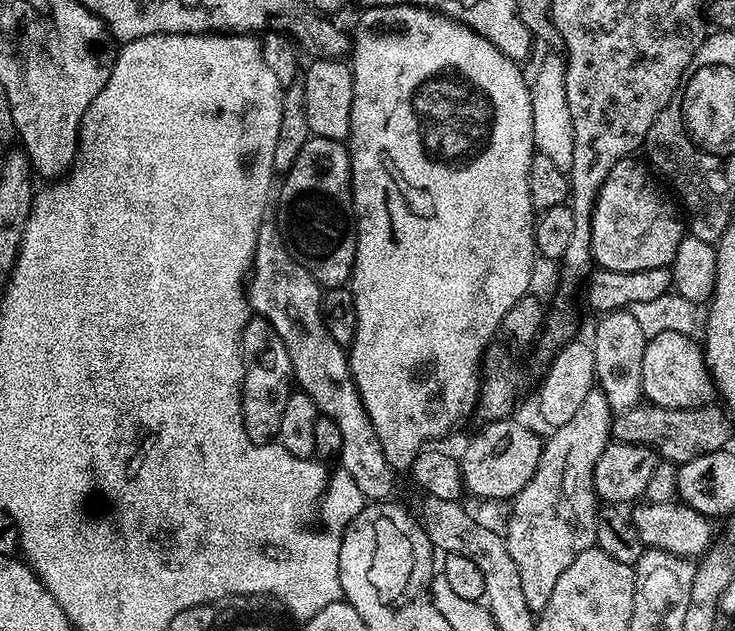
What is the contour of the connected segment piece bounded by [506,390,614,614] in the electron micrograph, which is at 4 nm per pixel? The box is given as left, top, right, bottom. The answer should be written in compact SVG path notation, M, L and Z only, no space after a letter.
M594 390L586 396L586 402L582 402L582 407L575 412L574 418L570 418L570 422L566 422L562 426L558 426L551 433L552 437L544 440L544 449L540 455L538 462L538 470L534 470L534 478L530 478L530 482L526 482L526 486L511 501L512 513L508 516L508 532L506 531L506 539L508 541L508 549L510 550L510 558L514 558L514 563L518 565L518 574L522 577L522 594L526 597L526 604L532 608L533 613L539 614L543 612L546 602L550 602L550 594L554 594L554 586L558 586L558 578L562 578L562 574L566 574L566 566L570 566L570 562L574 562L574 558L578 558L578 554L582 554L588 548L593 547L596 542L596 513L598 511L598 497L596 487L594 486L594 466L598 466L598 458L602 458L602 450L606 450L606 446L613 439L612 421L614 413L612 407L608 405L606 394L599 390Z

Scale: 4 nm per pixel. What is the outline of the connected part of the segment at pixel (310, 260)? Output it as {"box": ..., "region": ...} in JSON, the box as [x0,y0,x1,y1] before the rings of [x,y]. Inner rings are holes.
{"box":[275,135,356,289],"region":[[[309,135],[306,146],[298,150],[298,158],[283,173],[284,185],[279,185],[280,205],[276,208],[275,223],[284,235],[290,254],[316,279],[321,289],[343,288],[351,281],[356,257],[356,217],[352,210],[352,167],[348,149],[334,138]]]}

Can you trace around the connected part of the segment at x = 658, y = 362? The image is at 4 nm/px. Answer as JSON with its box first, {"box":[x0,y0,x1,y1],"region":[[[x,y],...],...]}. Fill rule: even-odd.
{"box":[642,332,718,408],"region":[[[668,332],[649,339],[646,354],[642,354],[643,399],[663,408],[703,408],[713,403],[718,389],[708,373],[704,350],[686,333]]]}

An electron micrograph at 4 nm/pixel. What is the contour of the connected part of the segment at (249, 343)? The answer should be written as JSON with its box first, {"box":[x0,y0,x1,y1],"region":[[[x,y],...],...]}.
{"box":[240,318,294,444],"region":[[[263,318],[249,319],[242,330],[240,353],[244,359],[244,383],[240,390],[244,429],[256,444],[267,444],[279,437],[282,409],[286,406],[286,398],[294,390],[290,354],[274,326]]]}

